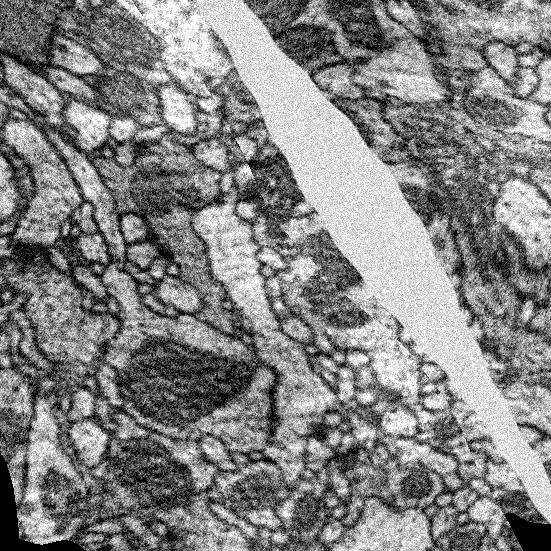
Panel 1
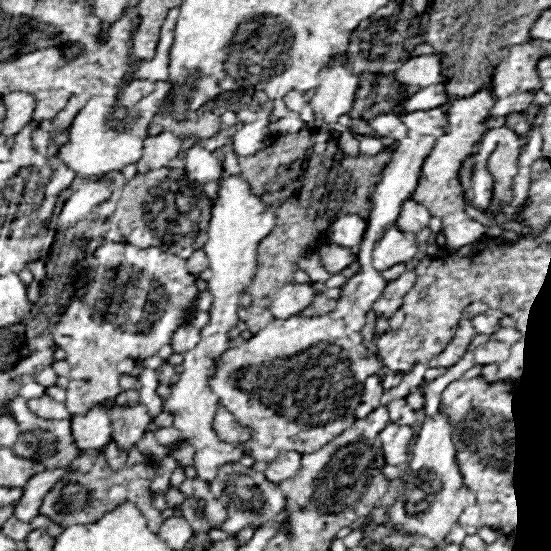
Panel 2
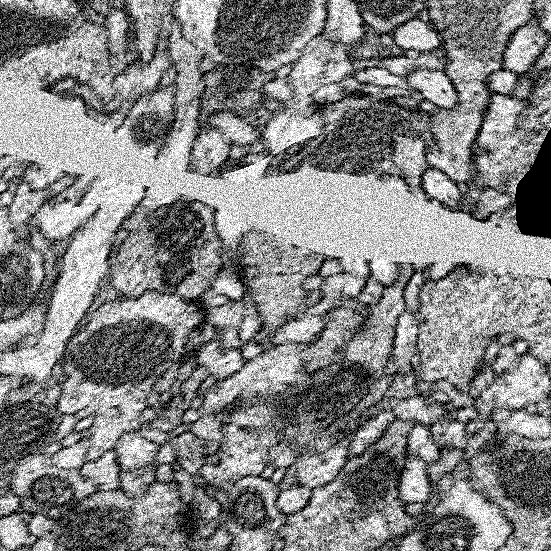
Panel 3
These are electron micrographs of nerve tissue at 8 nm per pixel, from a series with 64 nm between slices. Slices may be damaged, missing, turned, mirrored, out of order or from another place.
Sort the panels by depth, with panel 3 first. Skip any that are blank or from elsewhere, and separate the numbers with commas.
3, 2, 1

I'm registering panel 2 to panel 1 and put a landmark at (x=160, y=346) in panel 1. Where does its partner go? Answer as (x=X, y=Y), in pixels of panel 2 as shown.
(x=323, y=352)

